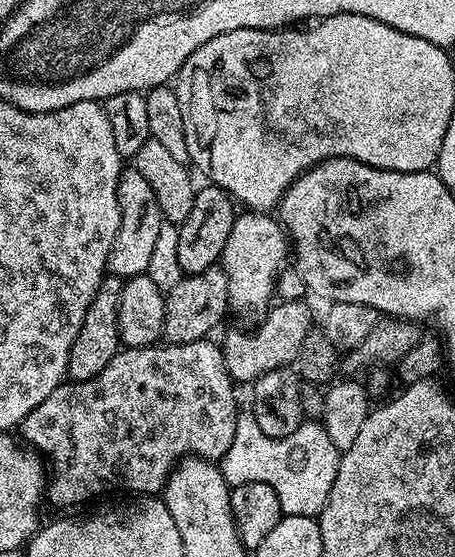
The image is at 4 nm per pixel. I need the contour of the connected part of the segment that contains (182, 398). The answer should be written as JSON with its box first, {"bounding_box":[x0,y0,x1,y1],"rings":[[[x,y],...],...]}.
{"bounding_box":[19,339,239,511],"rings":[[[206,339],[178,345],[158,343],[148,345],[145,349],[122,348],[115,355],[115,359],[111,359],[111,363],[107,363],[107,367],[103,367],[103,371],[99,371],[99,375],[86,381],[66,380],[59,387],[55,387],[55,391],[51,391],[51,395],[47,395],[47,399],[43,399],[43,403],[39,403],[39,407],[35,407],[35,411],[31,411],[31,415],[22,419],[19,426],[19,437],[26,446],[32,447],[40,453],[47,462],[48,468],[51,470],[51,476],[47,481],[47,501],[48,504],[58,505],[61,511],[72,510],[69,509],[72,505],[81,505],[84,501],[91,500],[92,497],[101,497],[104,493],[117,493],[120,489],[129,493],[125,495],[157,495],[164,490],[165,480],[172,473],[173,466],[186,455],[201,457],[205,461],[217,463],[227,454],[227,449],[231,447],[232,439],[235,437],[239,414],[237,397],[233,394],[233,388],[235,388],[235,382],[227,371],[221,354],[221,346],[216,340],[213,342],[213,339]]]}

